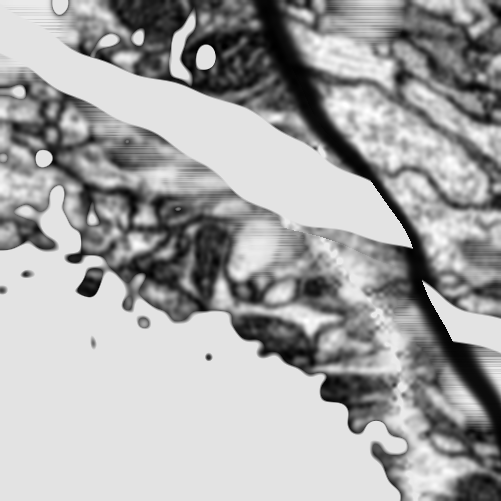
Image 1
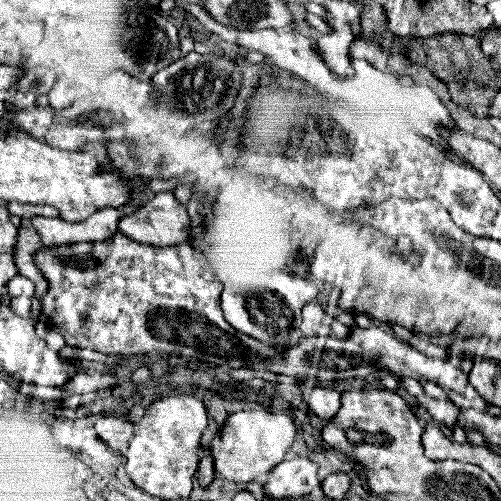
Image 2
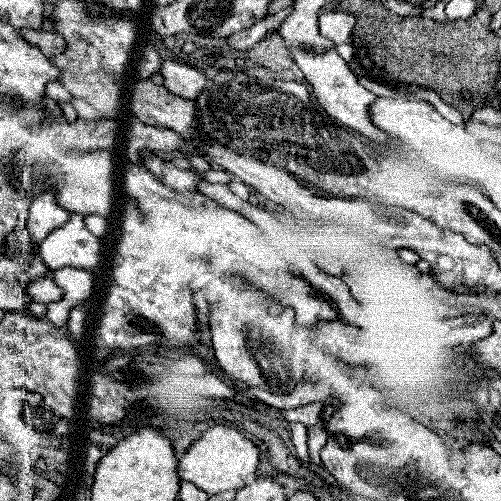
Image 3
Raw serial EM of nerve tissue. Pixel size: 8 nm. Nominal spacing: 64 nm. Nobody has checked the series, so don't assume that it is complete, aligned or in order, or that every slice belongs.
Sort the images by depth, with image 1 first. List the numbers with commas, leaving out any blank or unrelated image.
1, 2, 3

